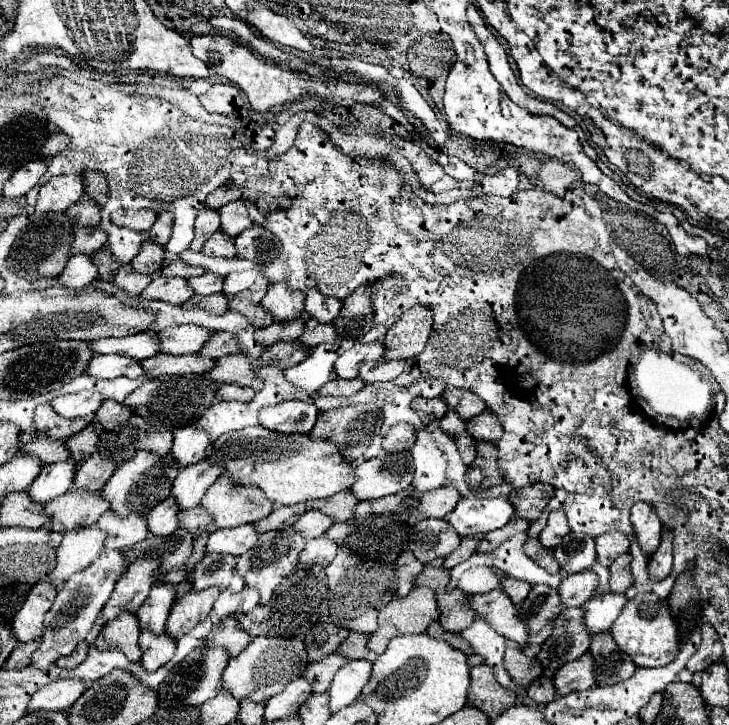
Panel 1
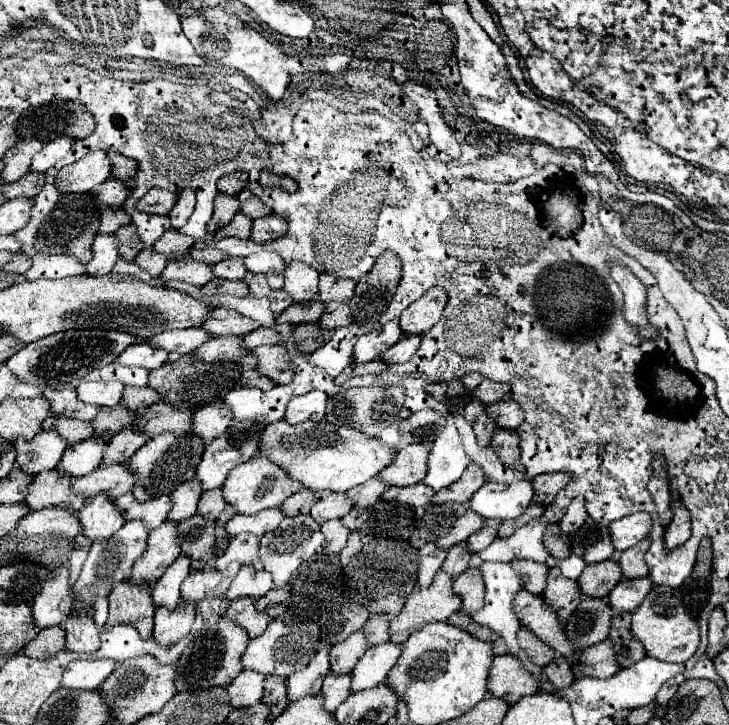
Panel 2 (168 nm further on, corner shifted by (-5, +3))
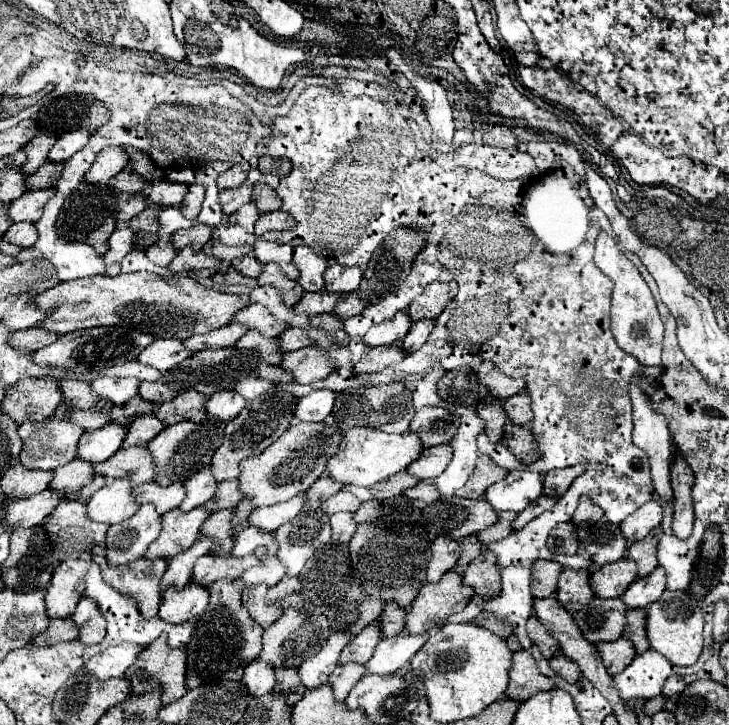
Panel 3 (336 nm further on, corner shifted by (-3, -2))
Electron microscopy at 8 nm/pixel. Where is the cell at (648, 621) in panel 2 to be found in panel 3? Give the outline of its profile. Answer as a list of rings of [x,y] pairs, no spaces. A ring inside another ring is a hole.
[[[664,591],[656,603],[648,605],[646,611],[646,631],[650,647],[662,653],[674,665],[694,665],[702,653],[702,607],[684,591]]]

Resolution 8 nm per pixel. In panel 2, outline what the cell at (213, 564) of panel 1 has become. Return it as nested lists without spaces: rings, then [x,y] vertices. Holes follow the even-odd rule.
[[[240,534],[240,536],[232,538],[228,548],[216,558],[214,568],[224,570],[230,562],[238,562],[240,566],[252,566],[254,570],[260,570],[258,546],[260,546],[260,538],[256,538],[252,534]]]

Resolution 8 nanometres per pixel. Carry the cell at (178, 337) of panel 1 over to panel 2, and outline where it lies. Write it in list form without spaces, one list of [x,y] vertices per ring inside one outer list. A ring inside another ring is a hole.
[[[214,308],[210,310],[210,318],[206,318],[206,322],[202,322],[200,328],[214,338],[214,336],[244,336],[258,326],[260,326],[258,322],[252,322],[236,314],[234,310]]]

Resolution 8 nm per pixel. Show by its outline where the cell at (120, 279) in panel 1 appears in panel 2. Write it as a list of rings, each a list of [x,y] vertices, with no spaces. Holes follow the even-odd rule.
[[[148,248],[148,250],[142,250],[142,252],[136,256],[134,262],[136,262],[142,270],[146,270],[152,278],[156,278],[156,276],[160,276],[160,272],[166,268],[168,258],[166,258],[164,254],[154,252],[152,248]]]

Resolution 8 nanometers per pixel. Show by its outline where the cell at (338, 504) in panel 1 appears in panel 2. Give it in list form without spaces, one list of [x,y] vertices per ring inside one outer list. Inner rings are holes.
[[[372,478],[370,482],[364,482],[362,486],[352,488],[346,496],[352,500],[354,506],[362,506],[362,508],[366,508],[366,506],[372,506],[372,504],[380,498],[380,494],[382,494],[386,488],[388,488],[386,484],[382,484],[380,480]]]

